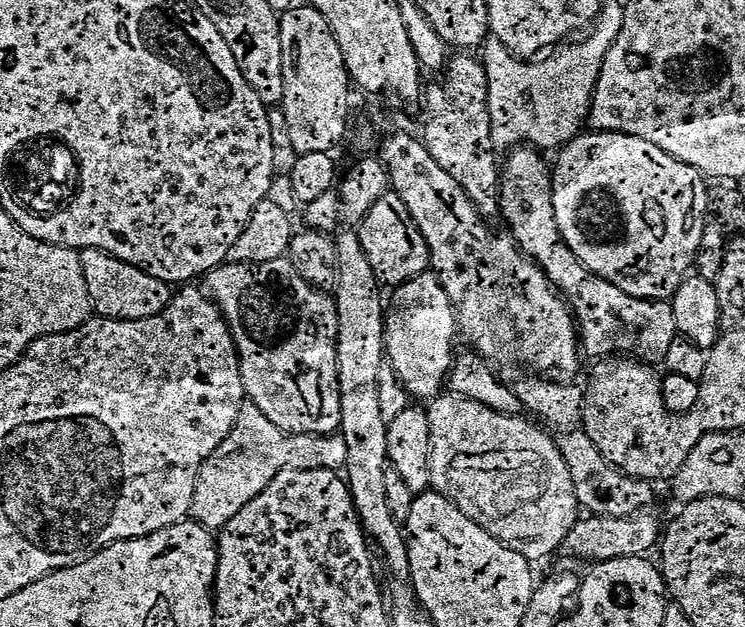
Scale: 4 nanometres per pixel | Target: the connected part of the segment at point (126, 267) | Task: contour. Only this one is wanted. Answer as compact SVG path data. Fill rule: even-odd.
M93 248L80 252L82 270L95 315L104 320L153 320L164 315L174 295L173 289L141 268L115 260Z

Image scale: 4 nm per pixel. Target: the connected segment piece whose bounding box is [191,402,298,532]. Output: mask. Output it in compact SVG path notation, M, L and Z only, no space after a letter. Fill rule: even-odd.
M245 403L238 425L242 442L238 449L214 456L204 464L192 504L193 519L212 532L228 527L256 496L260 496L284 471L297 467L295 437L274 426L256 404Z

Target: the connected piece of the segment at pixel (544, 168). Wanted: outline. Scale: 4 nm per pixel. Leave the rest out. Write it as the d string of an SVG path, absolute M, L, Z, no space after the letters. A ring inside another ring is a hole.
M522 146L511 153L512 156L502 168L500 182L500 211L505 220L507 231L516 240L516 246L543 270L552 283L552 287L568 302L578 325L578 335L582 345L583 355L588 356L616 356L612 358L635 358L649 366L659 365L659 360L671 357L672 343L678 340L676 319L671 303L658 300L639 300L606 282L601 276L596 276L564 244L564 239L558 228L554 212L554 198L552 197L552 173L550 164L543 160L539 151L531 147Z

